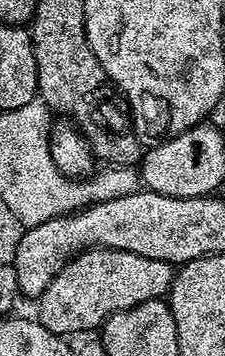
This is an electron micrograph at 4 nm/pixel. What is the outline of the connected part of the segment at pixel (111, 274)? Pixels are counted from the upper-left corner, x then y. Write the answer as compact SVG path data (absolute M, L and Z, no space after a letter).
M92 248L76 254L57 272L53 284L37 299L37 321L49 332L72 336L86 330L98 331L109 316L145 304L145 300L163 298L170 291L176 267L165 260L149 260L133 252Z

